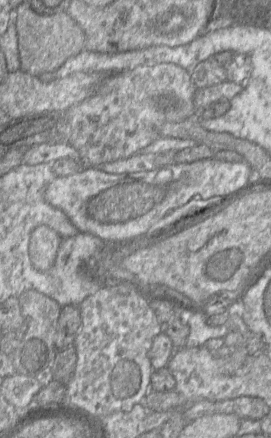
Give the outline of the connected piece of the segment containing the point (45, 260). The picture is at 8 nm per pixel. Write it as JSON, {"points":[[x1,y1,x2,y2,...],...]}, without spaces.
{"points":[[46,225,33,229,28,250,30,260,38,271,47,271,53,266,62,240,55,230]]}

